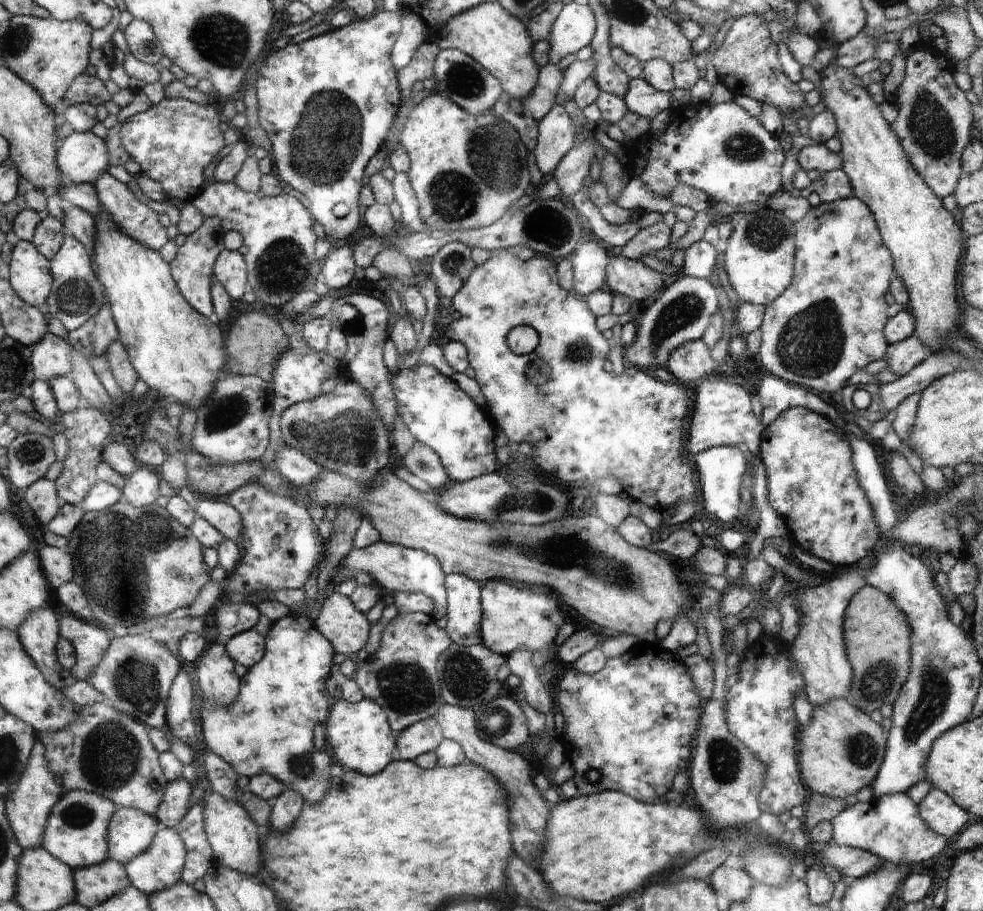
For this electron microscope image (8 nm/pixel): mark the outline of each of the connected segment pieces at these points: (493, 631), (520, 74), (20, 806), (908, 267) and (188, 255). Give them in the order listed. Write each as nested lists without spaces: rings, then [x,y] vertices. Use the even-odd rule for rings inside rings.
[[[492,579],[483,585],[484,587],[481,588],[482,620],[480,630],[482,643],[492,652],[501,654],[503,657],[521,650],[529,650],[531,654],[537,650],[542,652],[541,650],[546,648],[548,642],[556,636],[558,628],[564,624],[562,614],[556,604],[556,598],[546,598],[544,594],[536,594],[538,589],[522,585],[516,588],[516,586],[512,586],[512,582],[502,579]]]
[[[486,1],[448,20],[436,43],[440,49],[458,49],[473,57],[501,81],[501,87],[512,97],[524,98],[539,77],[540,68],[533,59],[534,42],[525,21],[507,13],[498,1]]]
[[[40,741],[34,747],[29,768],[22,777],[19,788],[7,796],[7,811],[14,832],[17,832],[20,844],[28,850],[44,846],[45,834],[49,827],[49,820],[53,816],[54,807],[61,802],[67,790],[57,779],[48,760],[46,743]]]
[[[831,62],[821,72],[821,81],[816,90],[821,94],[821,100],[835,116],[837,134],[841,142],[841,156],[844,160],[842,170],[849,176],[853,186],[853,195],[865,201],[873,211],[877,227],[881,231],[882,240],[893,252],[894,264],[897,267],[898,278],[905,284],[909,294],[909,303],[912,316],[915,318],[916,335],[930,352],[944,346],[944,338],[956,330],[960,318],[960,306],[956,298],[956,274],[962,256],[962,232],[956,226],[956,220],[948,210],[944,210],[942,202],[935,192],[922,180],[912,163],[908,160],[897,133],[892,132],[890,124],[882,118],[878,104],[872,100],[871,92],[864,88],[860,77],[850,74],[847,68],[839,67]]]
[[[219,216],[206,217],[206,222],[181,246],[180,254],[171,262],[174,276],[177,277],[178,286],[184,296],[198,309],[204,316],[216,318],[216,307],[214,302],[213,288],[215,283],[215,272],[218,259],[226,250],[224,238],[226,238],[226,228],[223,220]]]

